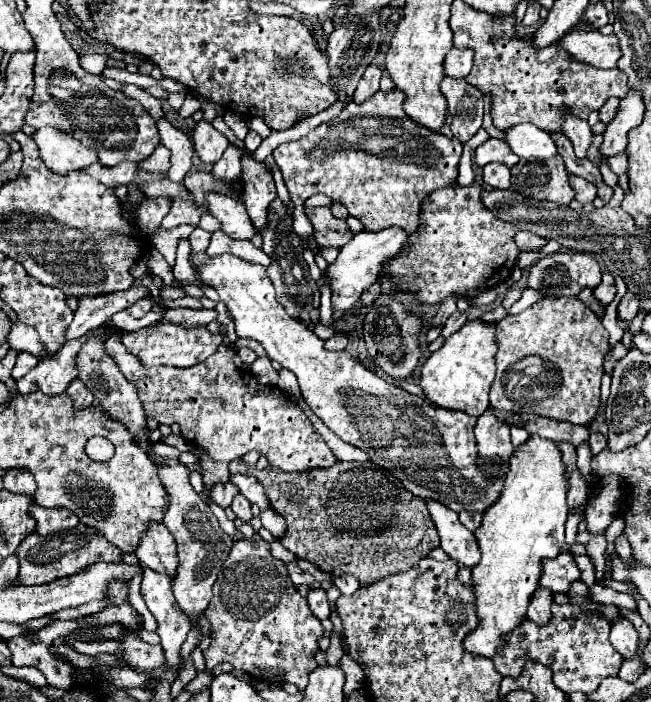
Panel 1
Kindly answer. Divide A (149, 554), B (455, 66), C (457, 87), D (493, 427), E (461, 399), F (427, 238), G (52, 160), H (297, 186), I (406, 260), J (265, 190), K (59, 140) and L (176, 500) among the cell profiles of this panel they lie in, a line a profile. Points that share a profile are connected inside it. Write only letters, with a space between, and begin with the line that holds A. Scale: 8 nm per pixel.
A
B
C
D
E
F I
G K
H
J
L

